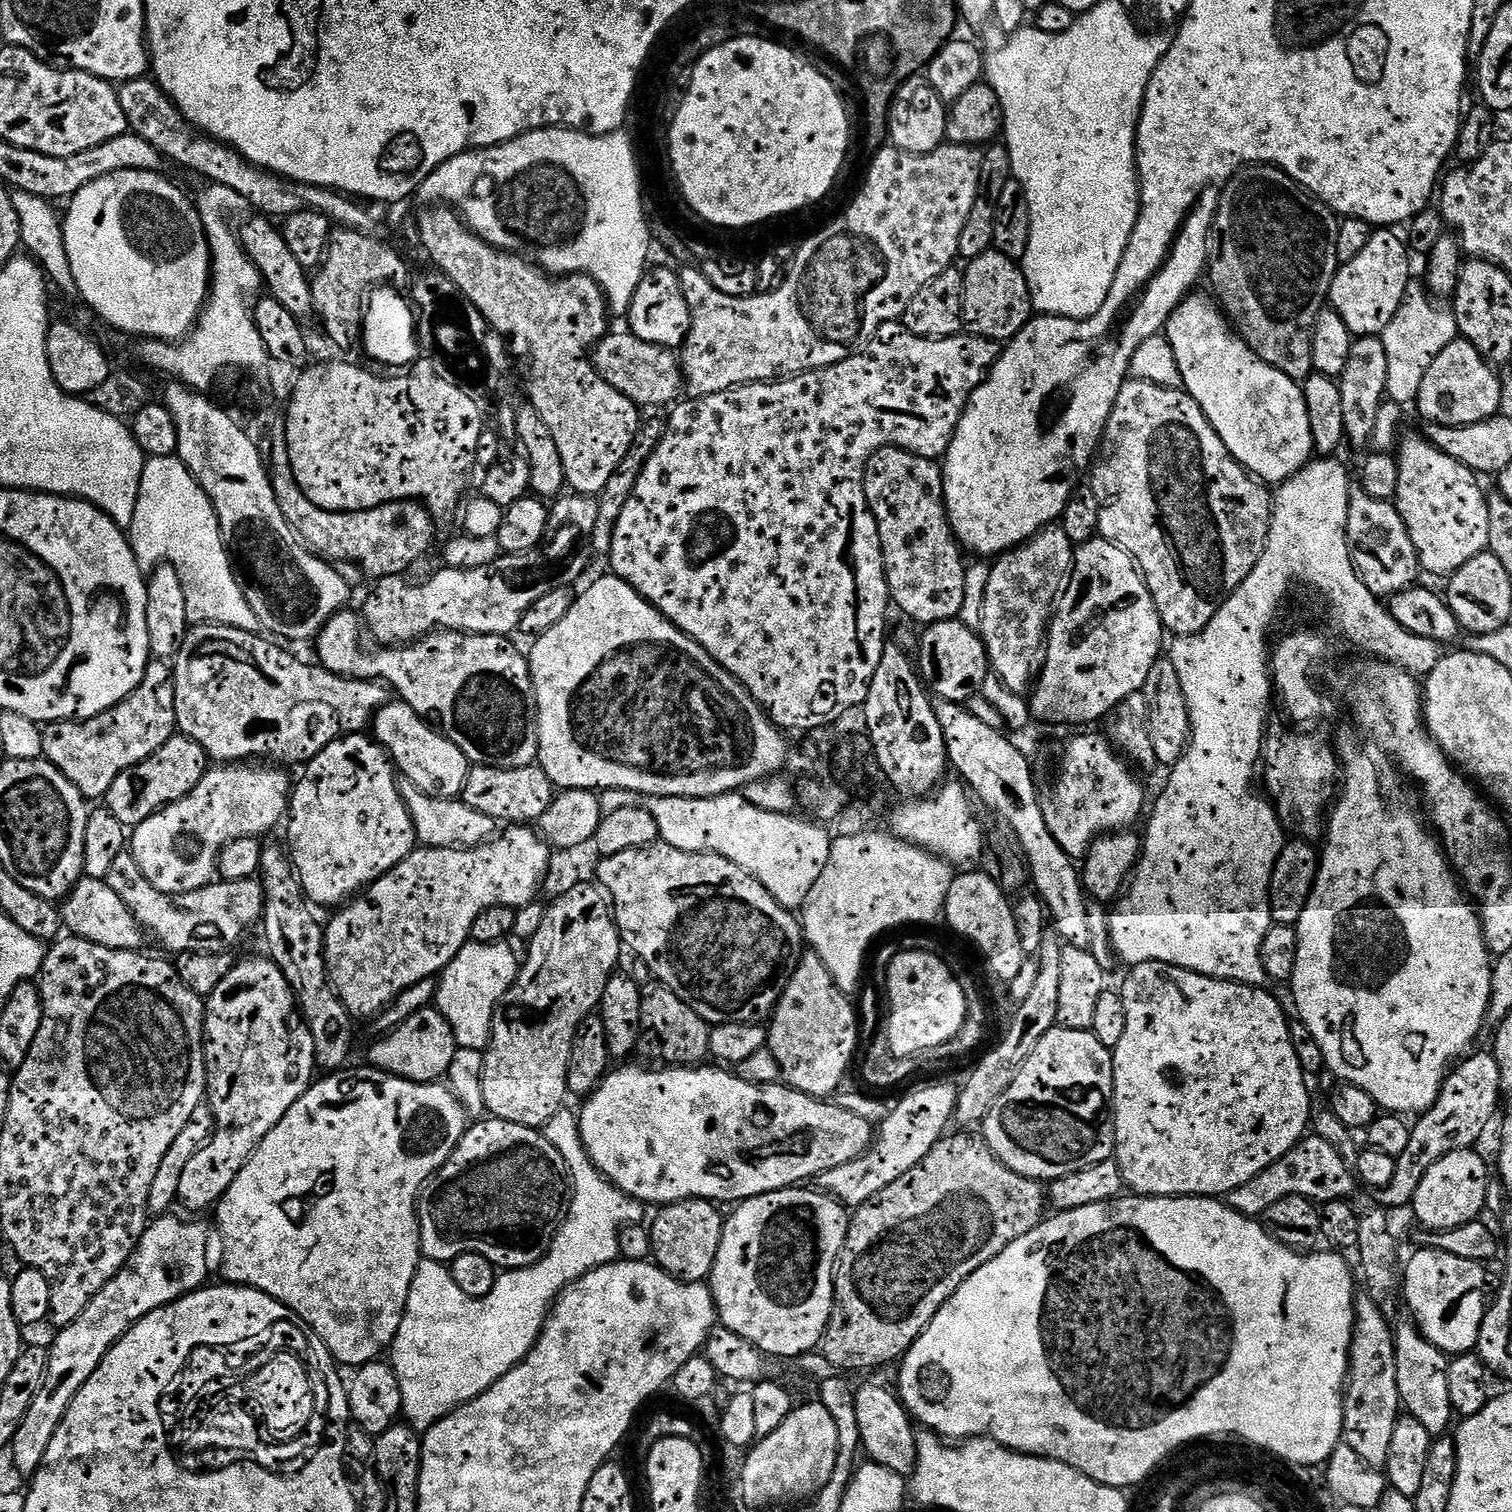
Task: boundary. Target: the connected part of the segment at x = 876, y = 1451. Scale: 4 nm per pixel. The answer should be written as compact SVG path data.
M878 1384L858 1386L855 1393L855 1412L863 1451L868 1452L875 1463L884 1465L905 1478L911 1477L916 1471L917 1433L903 1401L893 1391L891 1393Z

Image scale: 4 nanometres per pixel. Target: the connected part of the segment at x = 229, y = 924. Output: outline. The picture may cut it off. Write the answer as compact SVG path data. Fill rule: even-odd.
M128 850L123 851L120 856L114 858L107 881L110 887L120 895L122 902L132 911L134 918L140 923L140 927L144 929L145 933L151 939L153 936L166 951L172 952L171 954L193 952L194 954L218 956L220 953L231 953L231 948L247 934L248 928L254 927L255 924L257 927L264 915L264 889L261 887L259 879L220 880L181 896L171 896L165 892L154 890L154 886L150 886L150 882L146 882L146 878L141 874L134 862L131 851Z

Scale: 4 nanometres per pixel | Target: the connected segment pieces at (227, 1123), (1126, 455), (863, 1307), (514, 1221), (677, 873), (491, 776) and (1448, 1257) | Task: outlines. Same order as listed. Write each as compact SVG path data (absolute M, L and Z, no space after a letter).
M271 958L263 959L233 963L206 998L206 1104L212 1110L214 1131L182 1170L178 1200L188 1208L211 1209L266 1134L314 1083L314 1038L298 1015L296 998L282 970Z
M1128 378L1121 384L1114 398L1114 406L1110 410L1108 424L1104 427L1104 435L1098 445L1098 455L1091 465L1092 481L1090 487L1098 502L1098 532L1111 544L1116 544L1131 558L1140 569L1146 586L1154 598L1154 606L1158 610L1161 622L1173 637L1198 634L1214 618L1214 614L1224 604L1230 593L1248 577L1250 570L1258 562L1264 549L1264 543L1272 521L1272 496L1269 489L1255 476L1249 474L1236 459L1226 450L1222 438L1210 426L1204 411L1194 402L1194 398L1179 387L1165 387L1146 379Z
M960 1130L957 1136L945 1135L932 1147L930 1154L926 1154L926 1158L922 1158L922 1162L918 1166L914 1166L914 1170L906 1170L906 1174L902 1174L902 1178L898 1178L898 1182L890 1182L890 1186L886 1186L886 1190L874 1194L874 1198L870 1198L870 1202L866 1202L851 1213L846 1242L838 1261L836 1277L838 1310L833 1310L830 1314L830 1322L826 1326L822 1341L822 1352L834 1366L841 1370L853 1368L854 1371L860 1372L863 1368L880 1368L883 1364L894 1363L893 1365L895 1365L904 1353L910 1350L914 1341L923 1334L928 1323L936 1317L938 1310L958 1290L958 1286L962 1286L962 1282L966 1282L966 1278L970 1278L970 1274L974 1274L974 1270L986 1266L986 1262L990 1262L995 1256L1002 1254L1002 1250L1006 1250L1006 1246L1010 1246L1010 1242L1030 1234L1030 1230L1034 1230L1039 1226L1041 1220L1045 1219L1045 1185L1039 1180L1031 1180L1010 1170L1010 1166L1006 1166L992 1153L990 1146L984 1141L983 1135L971 1136L968 1132L971 1131Z
M495 1118L475 1121L450 1158L420 1190L416 1217L420 1223L420 1251L427 1259L450 1262L462 1254L482 1254L500 1270L528 1268L538 1263L556 1237L570 1199L567 1162L543 1131Z
M663 842L654 843L649 848L622 850L622 854L603 857L597 866L595 879L598 881L599 887L610 897L610 904L616 918L616 929L620 932L623 947L627 951L629 948L660 979L657 981L663 987L678 994L678 998L682 998L682 1002L686 1002L686 1006L690 1006L690 1010L694 1010L694 1014L698 1014L712 1026L717 1024L750 1024L769 1019L770 1013L775 1009L780 996L784 993L784 988L788 985L788 979L792 977L792 972L800 963L801 955L806 948L806 941L801 921L791 911L782 907L772 897L770 890L766 890L766 887L762 886L762 882L758 882L742 866L728 861L727 858L717 853L684 853L682 850L675 849L674 846Z
M478 764L469 767L462 799L466 806L508 826L528 826L539 822L550 806L554 785L536 764L525 768L495 768Z
M1442 1254L1442 1292L1402 1292L1403 1303L1412 1311L1411 1319L1438 1350L1449 1357L1471 1352L1479 1345L1484 1321L1485 1265L1470 1262L1470 1258L1458 1258L1458 1254Z

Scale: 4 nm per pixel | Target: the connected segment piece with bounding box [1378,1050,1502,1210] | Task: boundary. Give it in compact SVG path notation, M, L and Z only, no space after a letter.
M1488 1050L1475 1052L1465 1055L1449 1071L1434 1106L1422 1113L1417 1124L1411 1125L1410 1142L1407 1143L1406 1150L1395 1157L1394 1178L1378 1192L1379 1203L1384 1208L1407 1209L1418 1190L1418 1182L1426 1178L1426 1170L1430 1170L1430 1166L1434 1166L1434 1162L1438 1162L1446 1154L1476 1146L1480 1135L1487 1130L1488 1123L1497 1119L1496 1107L1500 1104L1502 1085L1496 1057Z

